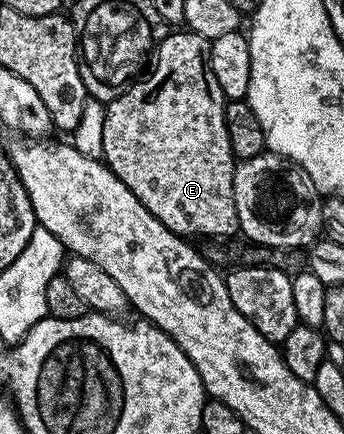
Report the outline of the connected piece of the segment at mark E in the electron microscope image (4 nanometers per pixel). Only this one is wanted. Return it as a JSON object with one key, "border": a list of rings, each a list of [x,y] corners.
{"border":[[[187,30],[169,31],[155,51],[154,63],[147,75],[137,79],[130,87],[124,89],[115,100],[107,101],[105,125],[102,133],[103,163],[107,164],[108,169],[130,189],[134,198],[138,198],[138,202],[142,202],[142,206],[146,206],[146,210],[150,210],[150,214],[154,214],[154,218],[158,218],[158,222],[162,222],[162,226],[169,228],[176,236],[185,238],[193,238],[192,236],[232,238],[224,236],[237,235],[240,232],[238,210],[234,206],[234,170],[238,161],[230,150],[230,138],[226,134],[225,103],[218,81],[214,79],[214,70],[210,70],[210,41]]]}

